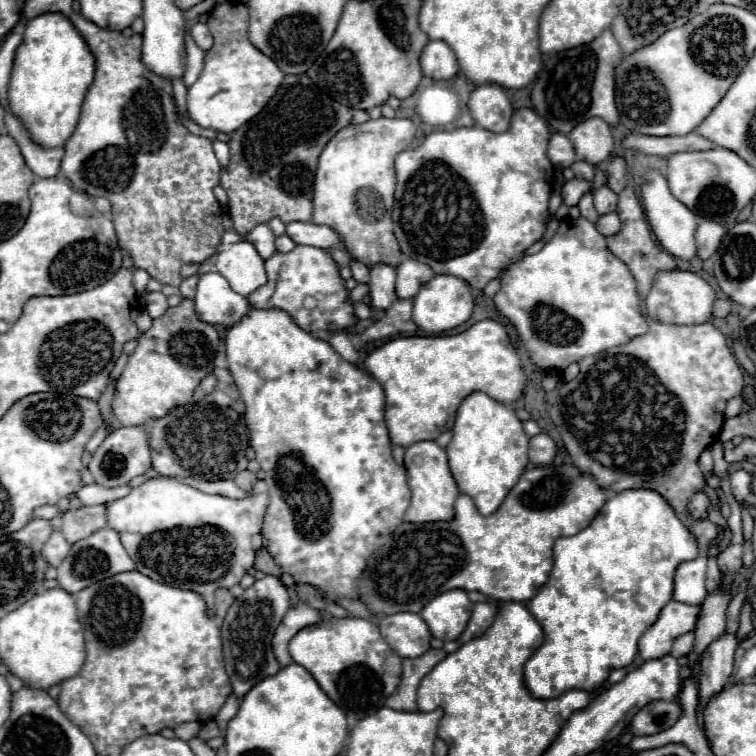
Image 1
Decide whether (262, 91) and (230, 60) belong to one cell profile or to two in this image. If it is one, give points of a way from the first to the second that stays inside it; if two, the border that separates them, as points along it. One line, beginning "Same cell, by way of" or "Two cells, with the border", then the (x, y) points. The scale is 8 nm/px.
Same cell, by way of (257, 87), (225, 69)

